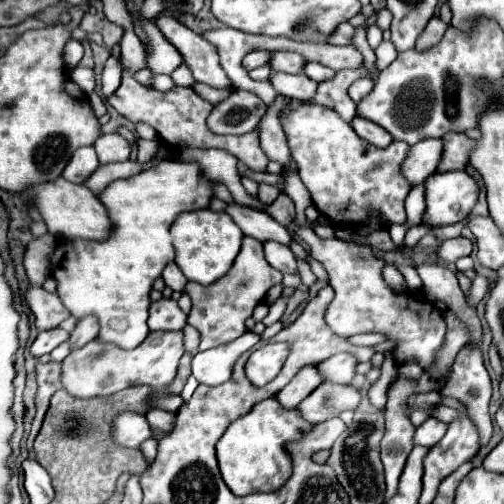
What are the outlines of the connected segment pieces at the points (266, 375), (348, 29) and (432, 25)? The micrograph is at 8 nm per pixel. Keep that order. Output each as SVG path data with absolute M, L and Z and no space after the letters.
M266 343L264 347L256 349L246 363L246 377L254 381L256 387L264 387L282 369L288 351L290 351L288 343Z
M348 22L340 24L334 33L329 37L328 43L332 45L350 45L354 35L354 27Z
M434 17L434 19L426 25L426 29L422 31L422 35L418 37L418 41L416 41L416 51L418 51L418 49L420 49L420 51L426 51L426 49L434 47L434 45L442 39L446 27L448 27L446 23L442 23L438 17Z

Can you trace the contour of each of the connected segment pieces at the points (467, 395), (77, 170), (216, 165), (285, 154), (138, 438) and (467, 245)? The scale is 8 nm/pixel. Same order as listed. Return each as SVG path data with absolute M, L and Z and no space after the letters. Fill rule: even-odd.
M466 345L466 347L460 349L460 353L456 357L456 363L452 367L452 373L450 373L448 381L446 381L446 385L442 387L442 393L462 401L468 407L468 413L470 413L474 425L480 431L480 445L484 445L490 439L490 435L492 435L492 419L490 419L490 413L488 413L488 403L490 403L492 387L490 387L488 371L486 371L484 361L482 361L480 345Z
M80 147L74 151L70 163L62 171L62 177L72 183L84 183L96 169L98 169L98 157L94 153L94 147Z
M185 147L180 152L182 161L196 161L202 173L212 181L222 181L236 203L266 211L268 205L258 199L258 195L250 195L241 183L238 175L238 157L224 149L194 149Z
M278 95L274 103L268 107L268 111L262 117L262 121L260 121L260 145L262 145L264 153L268 155L268 159L278 161L282 165L288 163L290 149L288 149L286 133L284 133L284 129L280 125L278 115L280 110L284 109L289 101L289 98Z
M122 411L112 419L112 441L122 447L134 447L152 437L150 425L142 413L136 411Z
M456 237L440 243L436 255L446 263L456 263L460 257L466 257L472 253L472 241L466 237Z

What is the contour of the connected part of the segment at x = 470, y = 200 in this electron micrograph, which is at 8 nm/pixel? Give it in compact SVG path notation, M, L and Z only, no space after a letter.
M466 171L434 173L426 179L424 187L426 187L426 211L422 215L422 225L430 229L452 225L466 219L478 201L478 185Z

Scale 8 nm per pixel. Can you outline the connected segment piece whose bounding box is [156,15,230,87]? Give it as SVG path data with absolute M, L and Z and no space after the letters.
M170 15L156 17L156 27L180 51L196 81L202 81L210 87L230 87L230 81L218 61L216 47L210 45L210 41L206 41Z

